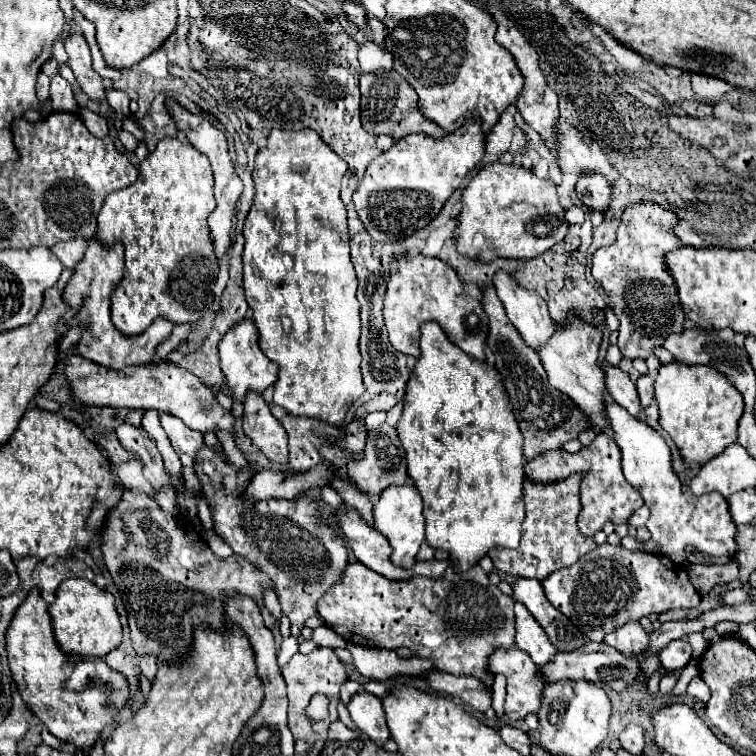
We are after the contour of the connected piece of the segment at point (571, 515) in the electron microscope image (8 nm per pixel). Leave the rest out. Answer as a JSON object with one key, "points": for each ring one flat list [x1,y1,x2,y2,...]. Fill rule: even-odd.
{"points":[[567,476,565,480,549,484,539,484,525,478,523,502,525,502,525,518,523,518,523,536,519,548,517,550,493,548,493,552,489,552,489,558,493,560,499,572,519,578,543,580,551,572,575,564,579,556,597,548,593,538,585,538,581,536,581,532,577,532,577,516,581,512,577,476]]}

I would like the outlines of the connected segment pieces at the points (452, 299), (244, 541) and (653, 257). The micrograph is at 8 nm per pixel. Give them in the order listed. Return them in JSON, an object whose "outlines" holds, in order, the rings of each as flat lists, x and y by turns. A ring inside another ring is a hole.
{"outlines":[[[415,256,415,258,399,258,391,264,391,278,387,282,387,294,383,300,383,318,389,330,391,346,407,356,419,358,419,326,423,322,435,320,451,342,455,342,465,354,475,360,485,360,485,346,489,336,489,318,483,306,471,298,455,270,441,262,439,258]],[[209,446,201,448,197,456,197,474,203,484,205,500,213,510,215,530,235,550,235,554,245,556,273,580,281,610,291,620,291,634,299,636,305,620,317,614,317,600,341,580,349,564,347,548,343,538,339,538,337,532,317,514,317,504,307,496,267,502,241,500,241,492,253,472,253,468,245,468,241,472,235,470,231,462,223,462]],[[637,204,623,212,617,240,593,254,593,278,611,298,611,308,619,318,619,350,623,356,649,358,653,350,663,346,669,334,685,330,685,310,677,296,677,286,667,270,665,256,681,248,681,240,673,228,681,218,659,204]]]}

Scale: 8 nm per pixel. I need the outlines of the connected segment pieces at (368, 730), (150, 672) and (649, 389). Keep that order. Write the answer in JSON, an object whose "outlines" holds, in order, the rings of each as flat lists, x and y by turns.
{"outlines":[[[361,690,355,696,351,696,351,702,347,706,353,722,363,730,377,746,385,746,389,740,389,728,385,722,385,710,381,698]],[[145,655,140,657,139,666,141,673,145,675,151,682,153,682,157,673,157,660,154,656]],[[649,374,647,376,639,376,635,386,637,386,639,398,641,398,641,406,647,408,651,404,651,400,653,400,653,378]]]}

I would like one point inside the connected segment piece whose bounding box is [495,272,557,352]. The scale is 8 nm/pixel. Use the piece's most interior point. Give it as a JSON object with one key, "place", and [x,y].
{"place":[527,311]}

